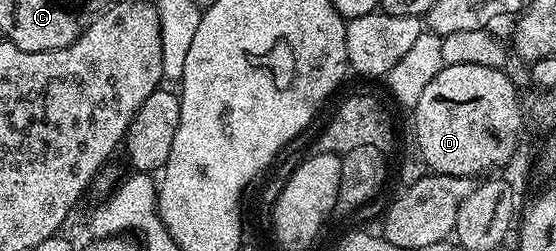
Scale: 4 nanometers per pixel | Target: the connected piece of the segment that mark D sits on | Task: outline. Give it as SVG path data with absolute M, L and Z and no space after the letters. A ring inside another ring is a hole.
M483 64L442 65L435 80L423 88L419 104L411 107L413 134L417 137L416 153L432 173L473 178L484 170L493 170L509 162L517 154L517 141L521 138L523 98L517 95L517 86L505 75L504 69L487 68Z

